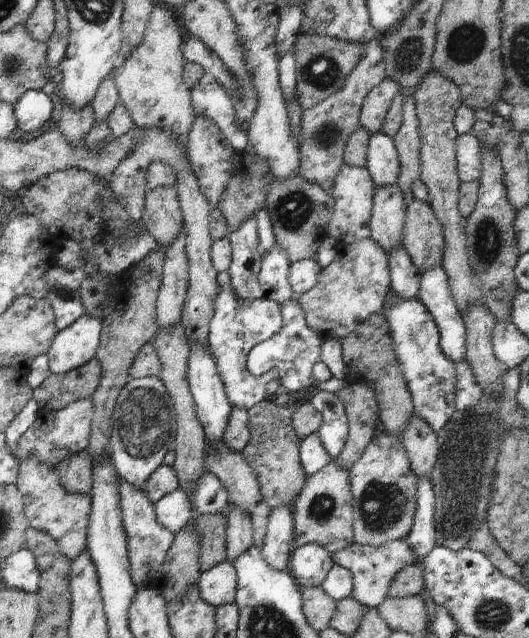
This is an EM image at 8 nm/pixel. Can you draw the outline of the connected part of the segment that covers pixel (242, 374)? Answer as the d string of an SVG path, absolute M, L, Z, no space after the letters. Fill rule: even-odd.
M231 286L221 289L214 303L214 314L209 324L207 336L208 350L216 361L218 374L224 385L229 403L233 408L251 409L267 399L267 383L275 381L274 372L254 376L246 366L246 357L252 347L273 337L283 325L280 305L269 298L256 299L251 305L243 305Z

